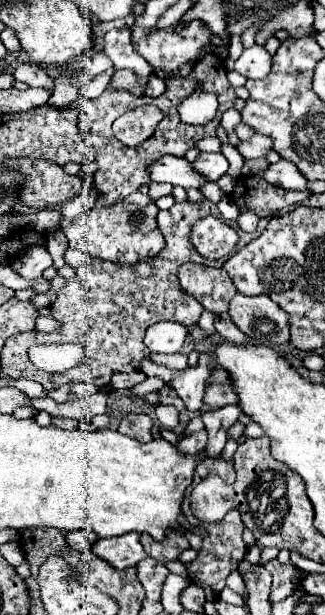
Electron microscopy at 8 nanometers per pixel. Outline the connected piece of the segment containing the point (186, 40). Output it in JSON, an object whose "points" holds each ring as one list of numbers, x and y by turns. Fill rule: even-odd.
{"points":[[192,21,180,29,168,27,162,31,152,31,152,29,136,27,132,31,132,45,134,45,136,53,140,53,154,67,154,71,160,79,164,79,166,73,178,73,178,67,184,63,196,61,200,57,200,49,208,43,210,43,210,31,200,21]]}

